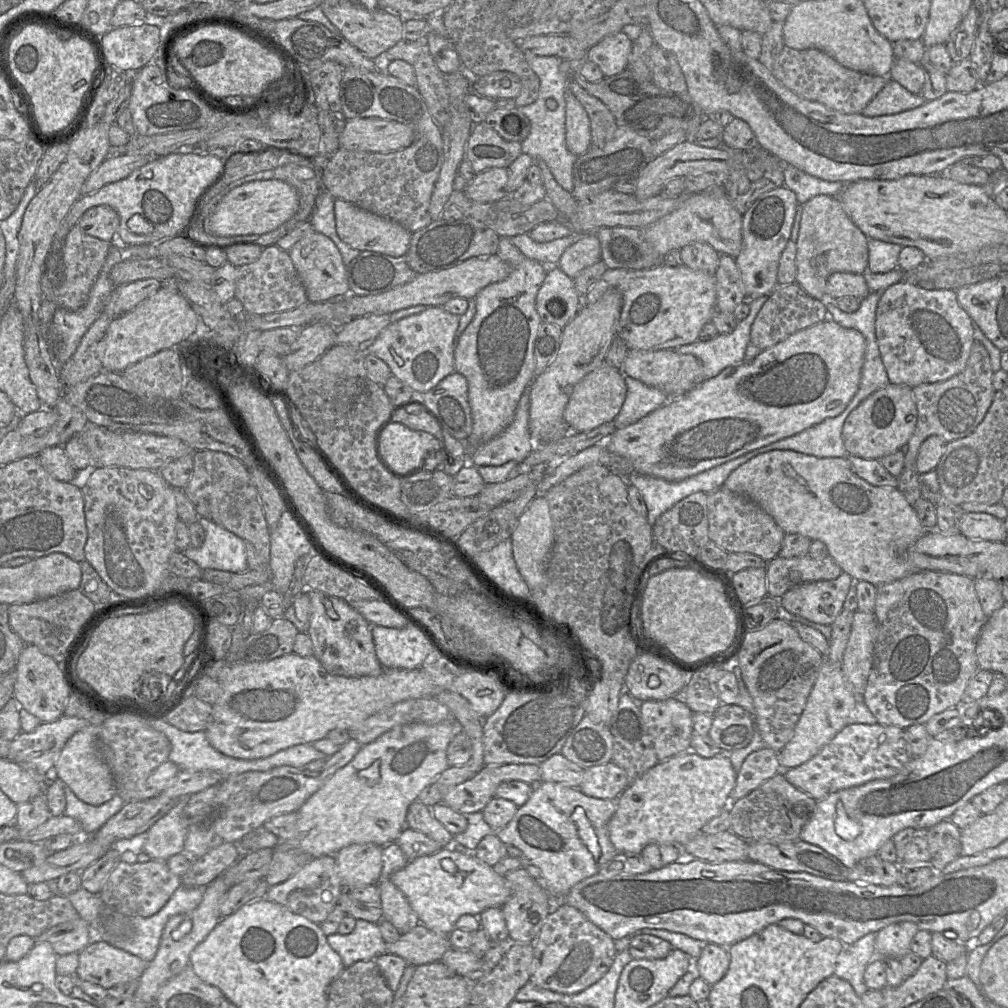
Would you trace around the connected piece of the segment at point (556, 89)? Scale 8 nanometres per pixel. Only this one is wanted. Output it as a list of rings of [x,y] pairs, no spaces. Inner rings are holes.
[[[529,51],[523,52],[531,69],[540,81],[539,94],[535,102],[520,108],[530,121],[530,131],[521,142],[522,153],[530,155],[534,160],[543,160],[556,182],[566,191],[573,189],[572,169],[578,156],[572,154],[566,146],[565,140],[565,92],[569,75],[560,70],[562,59],[556,56],[537,56]]]

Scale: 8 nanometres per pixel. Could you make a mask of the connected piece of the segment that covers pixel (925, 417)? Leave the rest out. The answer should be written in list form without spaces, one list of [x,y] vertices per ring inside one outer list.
[[[978,341],[972,345],[966,366],[959,374],[948,380],[924,383],[913,387],[917,406],[917,423],[908,441],[904,467],[915,467],[921,444],[930,436],[937,435],[951,442],[964,438],[975,431],[992,404],[995,389],[992,385],[994,372],[987,349]]]

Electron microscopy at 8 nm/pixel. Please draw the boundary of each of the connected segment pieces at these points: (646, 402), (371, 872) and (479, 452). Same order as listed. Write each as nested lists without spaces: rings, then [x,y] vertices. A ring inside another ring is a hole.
[[[624,375],[626,382],[626,396],[623,405],[613,419],[615,429],[622,429],[663,406],[669,397],[657,388]]]
[[[373,843],[351,844],[335,854],[342,891],[378,883],[382,850]]]
[[[530,385],[524,390],[511,424],[499,435],[470,452],[469,463],[475,467],[500,466],[509,461],[522,462],[534,449],[529,431]]]

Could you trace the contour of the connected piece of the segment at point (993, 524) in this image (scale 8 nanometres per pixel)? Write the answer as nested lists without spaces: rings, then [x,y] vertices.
[[[986,513],[958,514],[960,534],[973,540],[1005,542],[1006,528],[1004,521]]]

